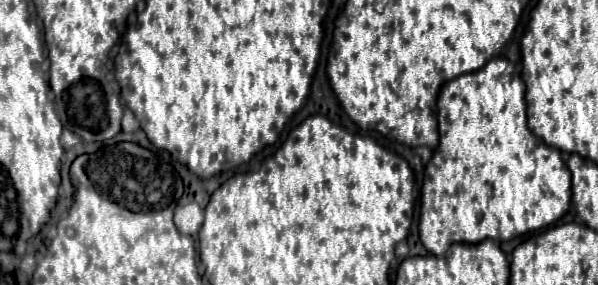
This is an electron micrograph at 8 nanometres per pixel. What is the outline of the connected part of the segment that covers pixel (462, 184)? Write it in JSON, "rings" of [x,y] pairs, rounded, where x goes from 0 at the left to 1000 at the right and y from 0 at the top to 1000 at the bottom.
{"rings":[[[823,207],[816,214],[803,249],[796,256],[783,256],[783,263],[769,263],[766,277],[756,277],[749,291],[739,298],[736,333],[732,333],[732,460],[736,460],[736,509],[722,551],[722,565],[712,586],[712,614],[709,614],[709,649],[706,649],[706,726],[702,726],[702,839],[706,860],[722,888],[722,895],[746,895],[749,867],[756,853],[803,853],[809,839],[829,839],[829,846],[853,846],[866,825],[886,818],[886,811],[900,811],[910,804],[923,782],[930,782],[933,768],[940,768],[953,719],[957,719],[957,614],[936,544],[933,523],[916,516],[906,488],[896,488],[896,474],[890,474],[890,460],[883,460],[883,432],[880,432],[880,354],[876,354],[876,284],[870,270],[870,256],[863,249],[863,235],[843,207]]]}

